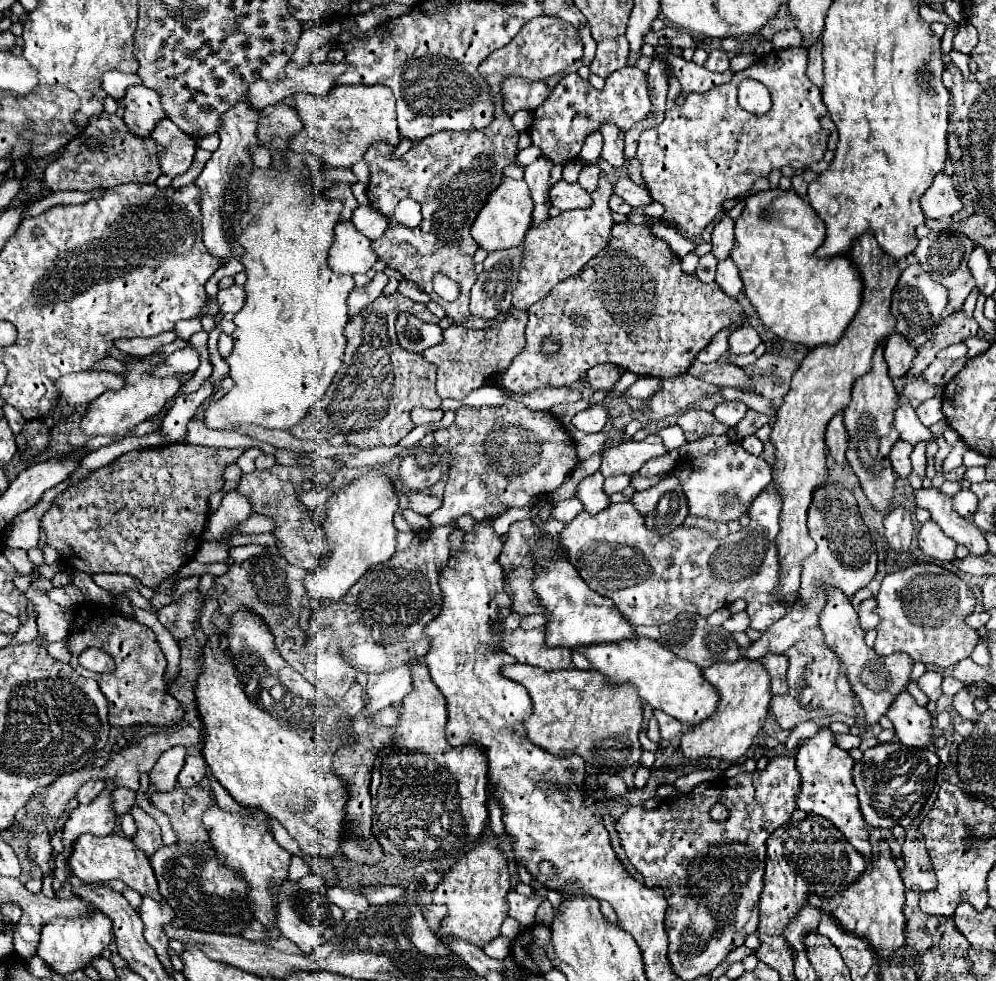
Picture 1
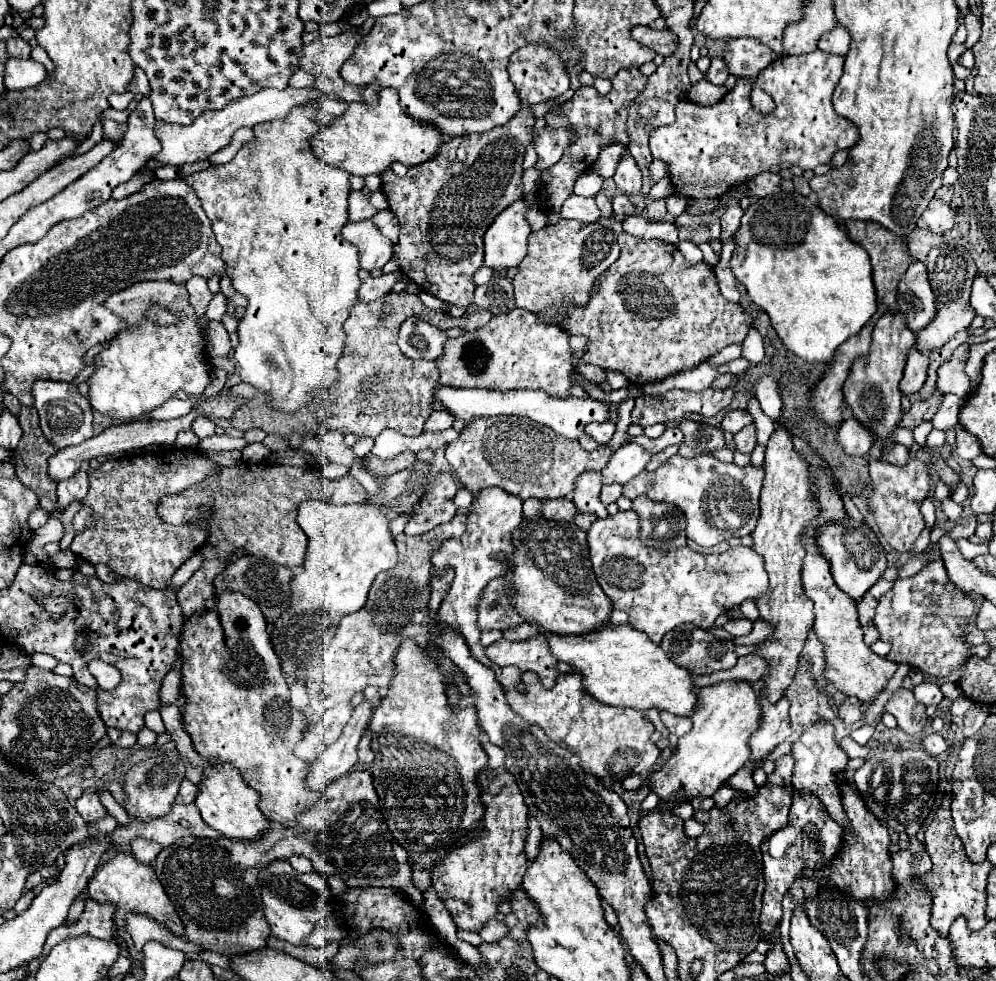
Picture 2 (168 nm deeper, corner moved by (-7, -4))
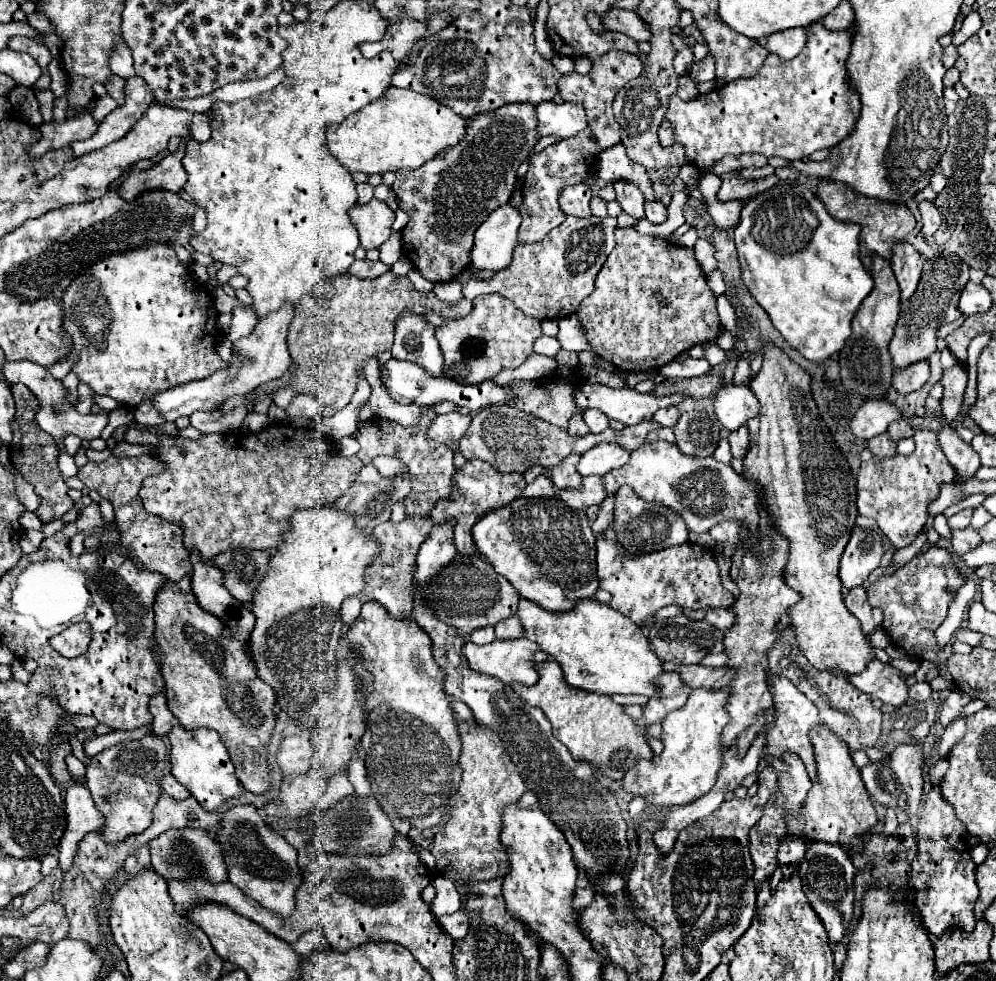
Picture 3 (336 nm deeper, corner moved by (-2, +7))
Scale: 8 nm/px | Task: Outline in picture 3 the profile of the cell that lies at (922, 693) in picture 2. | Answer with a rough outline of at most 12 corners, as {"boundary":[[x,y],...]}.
{"boundary":[[916,683],[910,687],[914,701],[926,701],[932,693],[928,683]]}

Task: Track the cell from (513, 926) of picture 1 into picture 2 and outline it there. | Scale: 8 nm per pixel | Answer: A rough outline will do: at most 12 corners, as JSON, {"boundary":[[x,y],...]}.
{"boundary":[[493,920],[479,932],[485,942],[509,936],[505,922]]}

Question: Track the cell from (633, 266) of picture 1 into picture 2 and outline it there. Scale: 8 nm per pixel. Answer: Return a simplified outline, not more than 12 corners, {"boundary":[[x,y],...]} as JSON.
{"boundary":[[621,232],[585,308],[537,314],[641,386],[741,344],[709,264]]}

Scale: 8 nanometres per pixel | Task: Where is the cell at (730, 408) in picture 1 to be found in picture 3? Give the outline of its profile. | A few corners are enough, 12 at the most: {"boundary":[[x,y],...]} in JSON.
{"boundary":[[724,385],[714,413],[728,431],[746,425],[760,405],[748,385]]}

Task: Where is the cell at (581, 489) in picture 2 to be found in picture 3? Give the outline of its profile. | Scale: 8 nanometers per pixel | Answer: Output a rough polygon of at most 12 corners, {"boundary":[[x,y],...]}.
{"boundary":[[568,455],[550,469],[556,489],[576,489],[582,475],[576,471],[580,455]]}

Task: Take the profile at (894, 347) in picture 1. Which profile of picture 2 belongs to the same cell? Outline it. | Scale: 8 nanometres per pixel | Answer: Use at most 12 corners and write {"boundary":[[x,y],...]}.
{"boundary":[[915,348],[907,354],[901,392],[917,392],[927,380],[929,358]]}

